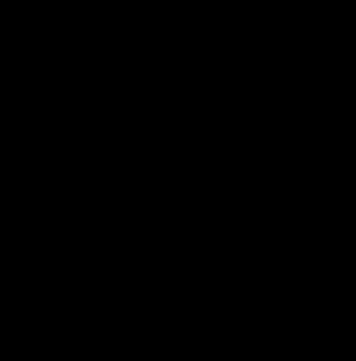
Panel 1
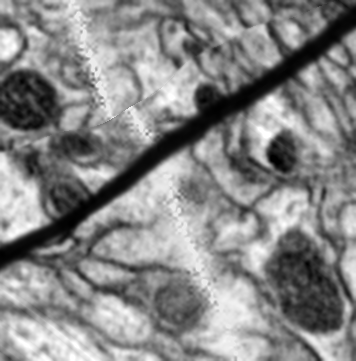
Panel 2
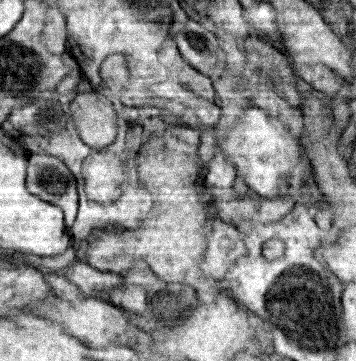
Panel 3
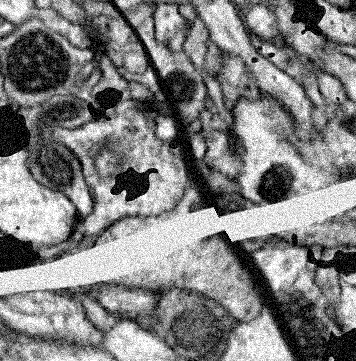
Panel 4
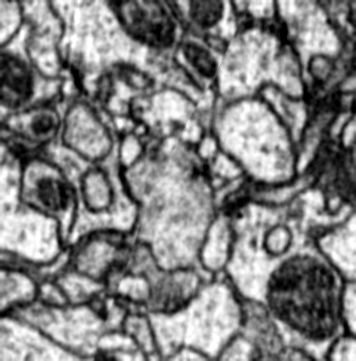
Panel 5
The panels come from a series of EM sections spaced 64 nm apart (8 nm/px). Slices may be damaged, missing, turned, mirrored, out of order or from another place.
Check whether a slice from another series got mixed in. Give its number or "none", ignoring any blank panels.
none

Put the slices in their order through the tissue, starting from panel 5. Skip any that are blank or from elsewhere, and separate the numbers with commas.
5, 3, 2, 4

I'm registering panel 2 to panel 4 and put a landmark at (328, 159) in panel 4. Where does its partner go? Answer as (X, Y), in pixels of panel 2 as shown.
(335, 126)

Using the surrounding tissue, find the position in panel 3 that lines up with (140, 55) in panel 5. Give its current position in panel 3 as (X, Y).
(144, 45)

